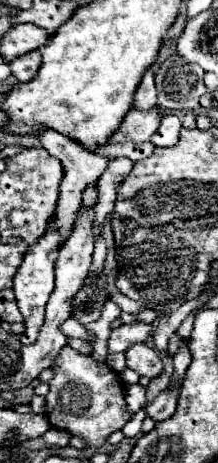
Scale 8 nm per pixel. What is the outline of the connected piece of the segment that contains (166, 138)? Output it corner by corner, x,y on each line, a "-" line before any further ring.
165,115
161,121
161,127
151,137
151,141
157,147
173,147
179,141
179,131
181,131
179,117
177,115

